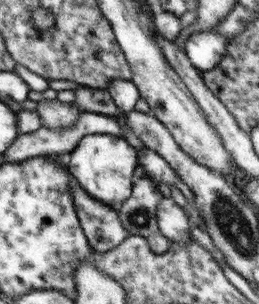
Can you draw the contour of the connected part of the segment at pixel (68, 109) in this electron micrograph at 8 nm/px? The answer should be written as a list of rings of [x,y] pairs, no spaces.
[[[42,98],[37,103],[35,111],[40,116],[41,127],[61,129],[62,127],[72,127],[84,109],[57,98],[53,100]]]

